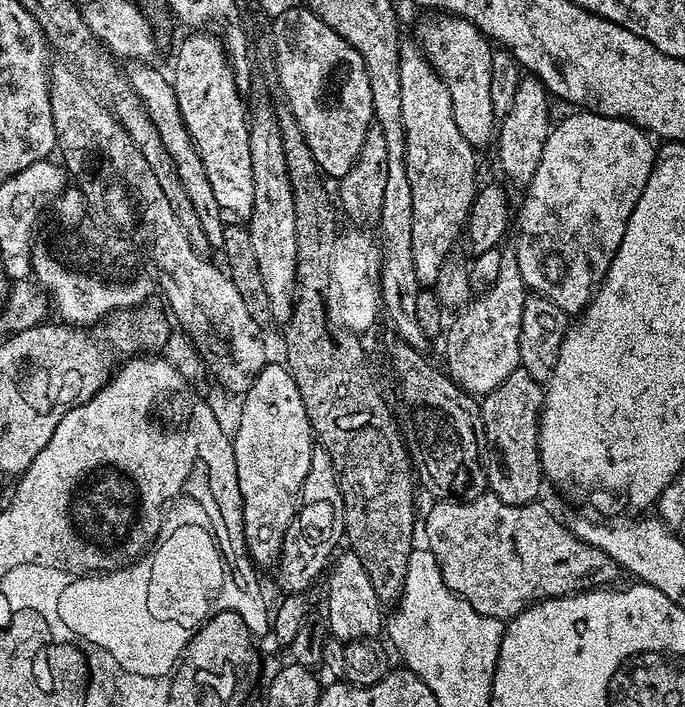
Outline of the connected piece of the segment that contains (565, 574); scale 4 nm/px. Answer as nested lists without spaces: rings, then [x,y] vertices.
[[[485,494],[474,498],[473,500],[457,500],[455,498],[440,498],[435,501],[436,505],[428,512],[428,517],[423,517],[422,532],[424,528],[424,536],[426,546],[434,554],[434,558],[440,567],[442,578],[446,582],[446,586],[450,586],[452,592],[463,598],[466,602],[470,602],[470,606],[474,606],[474,610],[478,610],[478,614],[482,614],[486,618],[498,618],[502,621],[510,621],[519,612],[526,610],[531,604],[535,604],[542,600],[551,600],[554,596],[570,596],[573,592],[583,592],[601,586],[611,585],[612,579],[618,573],[618,565],[615,560],[610,558],[610,554],[606,554],[602,550],[598,550],[594,546],[590,546],[586,542],[582,542],[582,538],[578,538],[572,533],[571,527],[567,523],[563,524],[543,502],[535,502],[526,505],[507,505],[500,501],[499,498],[491,494]]]

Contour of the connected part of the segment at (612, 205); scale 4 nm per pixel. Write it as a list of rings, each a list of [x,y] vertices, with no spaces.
[[[576,110],[573,116],[568,116],[564,121],[557,123],[555,127],[553,127],[552,131],[549,132],[548,137],[546,138],[546,150],[542,150],[542,162],[538,162],[538,170],[534,173],[534,178],[530,182],[530,186],[526,190],[526,195],[524,201],[520,204],[520,212],[518,208],[518,215],[514,220],[514,228],[516,228],[520,233],[516,236],[516,241],[514,241],[514,247],[516,250],[516,257],[518,258],[518,270],[522,270],[522,278],[524,279],[524,284],[527,286],[529,290],[533,293],[539,294],[541,296],[545,296],[546,298],[550,298],[550,302],[554,302],[554,306],[558,306],[562,311],[567,312],[569,314],[579,314],[584,311],[585,308],[588,307],[588,303],[592,300],[592,294],[596,291],[597,288],[600,287],[601,280],[604,279],[605,274],[608,273],[608,267],[610,266],[610,262],[616,257],[616,251],[618,250],[618,246],[622,242],[622,234],[626,234],[626,222],[630,218],[630,214],[634,210],[634,206],[638,202],[638,198],[642,198],[642,190],[646,190],[646,182],[650,178],[650,174],[652,173],[652,168],[655,166],[656,161],[658,159],[658,152],[652,149],[652,143],[654,143],[653,137],[649,135],[649,133],[645,132],[643,128],[637,126],[637,124],[632,123],[630,120],[620,120],[616,116],[602,116],[599,111],[596,110]]]

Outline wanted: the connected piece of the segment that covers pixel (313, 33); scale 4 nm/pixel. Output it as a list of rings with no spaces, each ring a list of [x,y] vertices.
[[[305,6],[286,10],[271,24],[272,56],[283,99],[290,102],[320,171],[328,178],[344,176],[360,157],[366,130],[374,124],[370,78],[362,54]]]

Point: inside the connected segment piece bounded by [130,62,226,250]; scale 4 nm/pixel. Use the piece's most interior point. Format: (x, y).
(155, 91)

